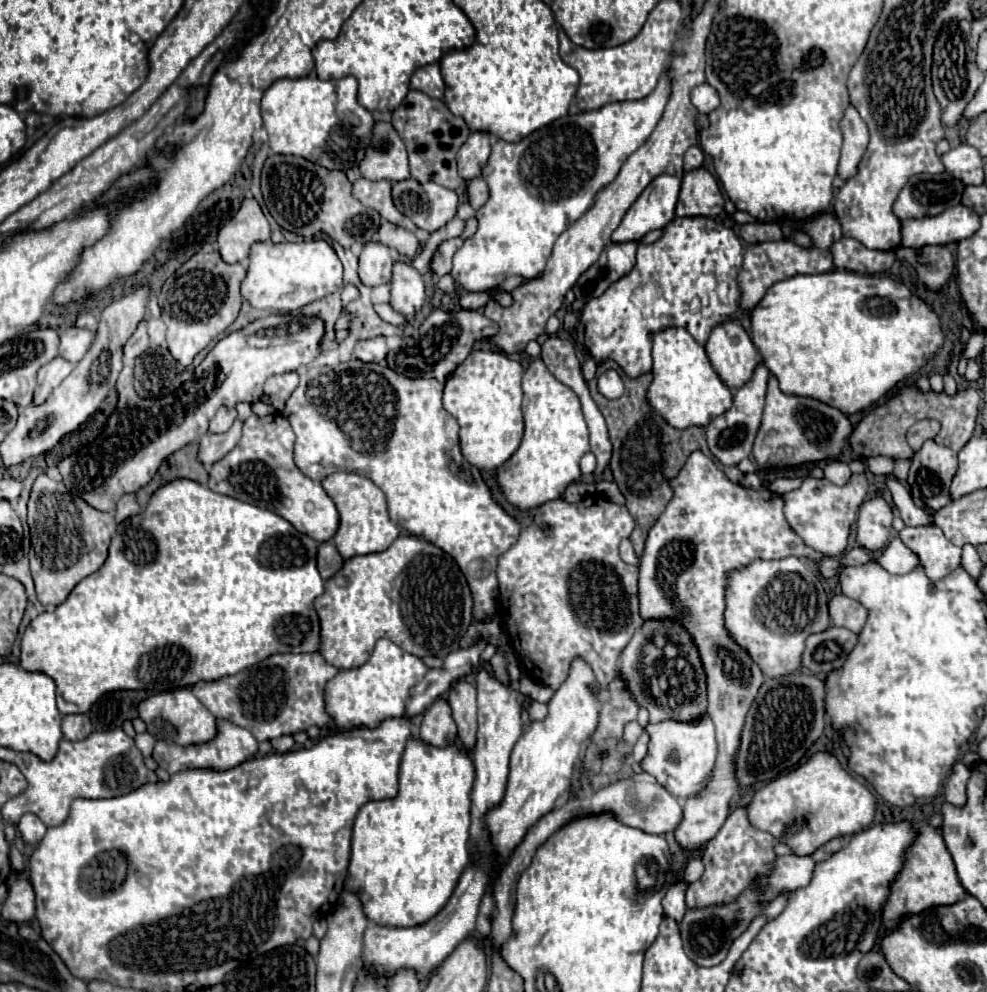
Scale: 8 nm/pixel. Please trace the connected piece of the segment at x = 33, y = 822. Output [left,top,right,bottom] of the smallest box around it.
[17,814,47,844]

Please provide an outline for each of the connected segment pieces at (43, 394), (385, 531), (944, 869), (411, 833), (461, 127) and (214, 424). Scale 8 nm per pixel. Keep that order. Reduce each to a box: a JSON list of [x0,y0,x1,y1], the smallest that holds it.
[[33,356,75,404],[323,472,399,560],[883,826,965,930],[347,740,475,928],[393,90,471,192],[209,408,237,434]]

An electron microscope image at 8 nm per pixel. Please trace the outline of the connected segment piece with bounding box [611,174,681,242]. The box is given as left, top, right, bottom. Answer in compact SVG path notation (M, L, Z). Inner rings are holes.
M671 174L657 176L627 210L623 222L613 232L613 242L637 242L651 230L661 230L675 218L675 204L681 190L681 178Z

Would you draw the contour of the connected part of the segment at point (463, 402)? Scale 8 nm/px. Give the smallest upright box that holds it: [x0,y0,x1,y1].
[443,350,523,470]

